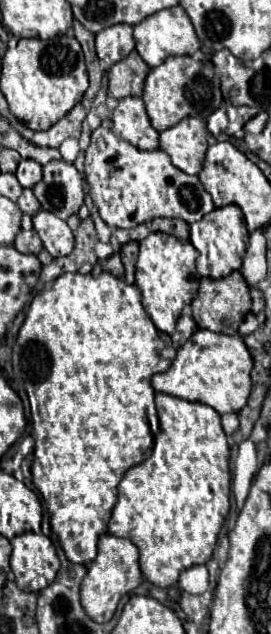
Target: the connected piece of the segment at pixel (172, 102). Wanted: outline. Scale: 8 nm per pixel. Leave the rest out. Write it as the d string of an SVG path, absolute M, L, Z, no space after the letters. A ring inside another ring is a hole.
M171 56L161 66L151 68L143 90L145 108L151 118L151 126L157 132L175 126L187 116L207 118L221 106L221 100L219 78L215 76L213 68L205 66L203 62L195 62L191 56Z

